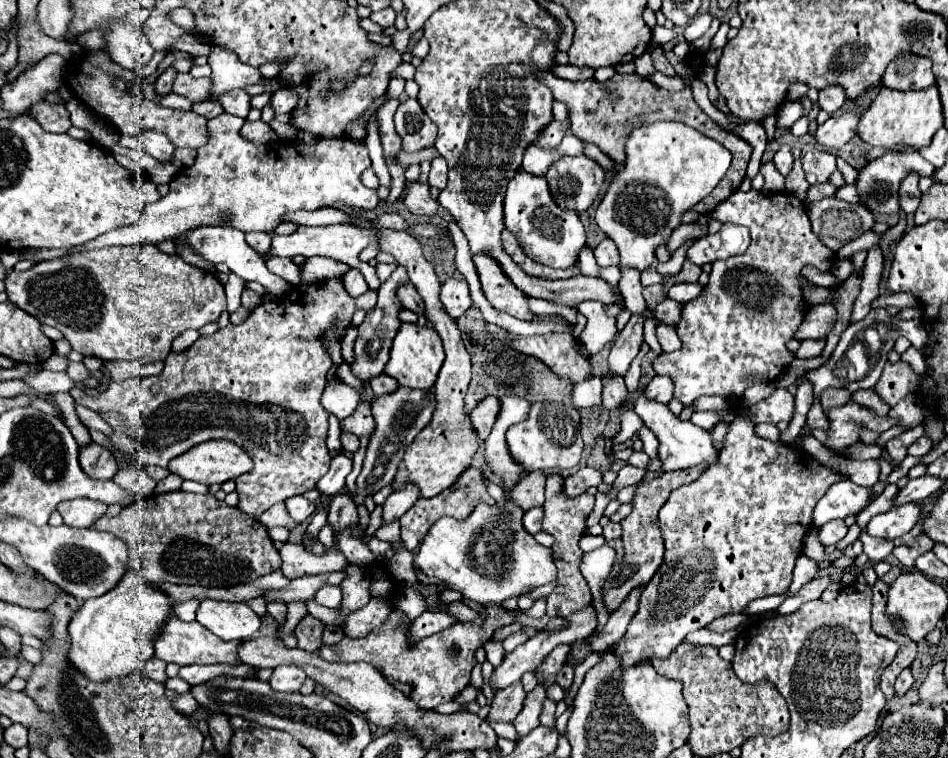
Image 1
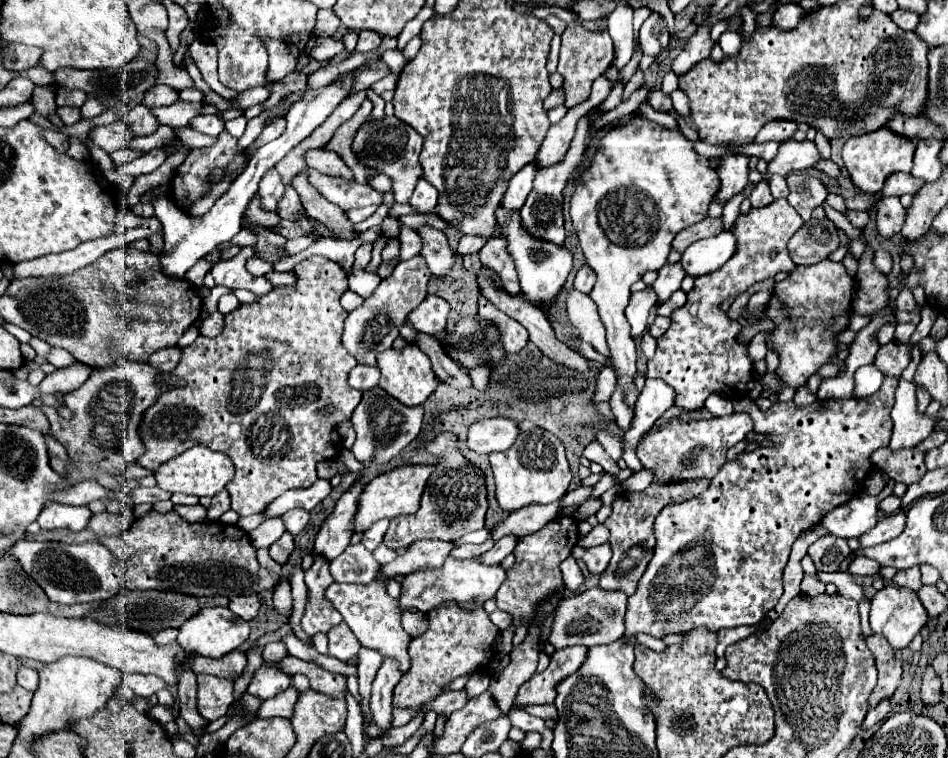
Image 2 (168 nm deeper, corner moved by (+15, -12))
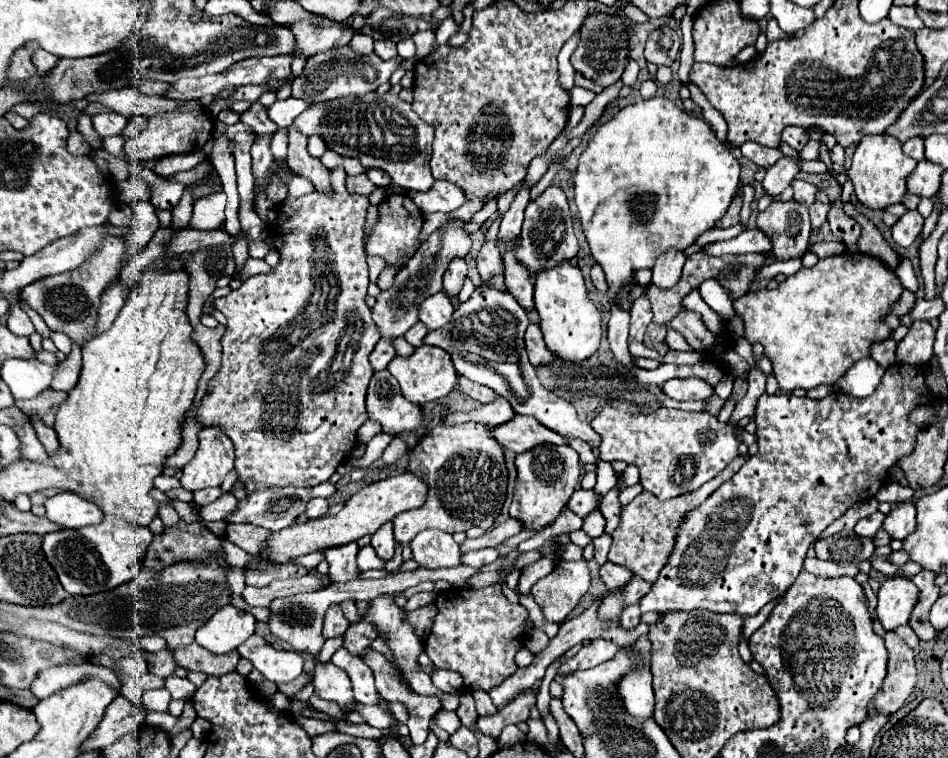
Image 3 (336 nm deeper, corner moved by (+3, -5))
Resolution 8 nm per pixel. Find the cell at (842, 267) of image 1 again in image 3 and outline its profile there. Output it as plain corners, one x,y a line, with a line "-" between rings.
843,253
827,259
819,259
815,267
801,267
795,275
779,283
777,289
749,291
735,301
735,311
745,321
745,337
751,343
761,343
765,355
773,363
773,373
783,391
797,387
811,389
821,383
833,385
851,365
869,357
869,345
883,341
891,335
891,329
881,323
889,313
889,305
895,303
903,287
899,277
889,271
879,259
865,253

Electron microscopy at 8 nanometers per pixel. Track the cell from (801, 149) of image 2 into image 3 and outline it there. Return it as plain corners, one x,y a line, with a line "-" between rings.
783,155
775,165
771,165
767,169
767,175
763,179
763,187
765,187
765,193
769,195
779,195
783,193
783,189
795,179
795,175
801,171
801,155
797,157
789,157
789,155

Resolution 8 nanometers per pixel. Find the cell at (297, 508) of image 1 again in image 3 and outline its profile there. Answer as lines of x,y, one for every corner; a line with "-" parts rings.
313,499
307,503
307,509
305,509
305,515
307,519
317,519
321,515
327,515
327,499

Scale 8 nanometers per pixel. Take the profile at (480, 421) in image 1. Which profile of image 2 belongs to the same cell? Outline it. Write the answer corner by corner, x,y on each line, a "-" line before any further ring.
487,418
469,428
467,444
471,450
479,454
491,452
505,452
513,446
513,440
519,434
519,426
511,418

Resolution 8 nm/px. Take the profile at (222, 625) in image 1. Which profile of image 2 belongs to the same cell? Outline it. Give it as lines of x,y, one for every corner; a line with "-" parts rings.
203,608
193,620
187,620
177,636
177,642
187,654
207,656
207,658
223,658
231,650
239,648
249,638
249,624
235,616
229,608

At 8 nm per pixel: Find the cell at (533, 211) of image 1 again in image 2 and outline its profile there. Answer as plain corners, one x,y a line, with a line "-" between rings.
499,208
497,210
497,222
505,228
505,238
507,238
507,248
511,252
511,256
515,258
515,266
517,266
517,274
519,274
519,282
521,282
521,294
525,296
525,300
529,300
531,304
535,304
541,310
547,310
547,304
551,304
559,290
563,288
569,272
571,272
571,254
567,252
567,248
557,248
555,244
549,242
541,242
541,240
533,240
519,224
519,212
517,210
505,210

